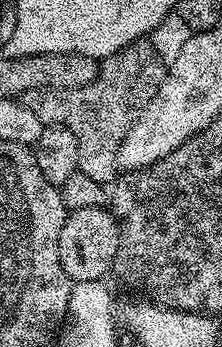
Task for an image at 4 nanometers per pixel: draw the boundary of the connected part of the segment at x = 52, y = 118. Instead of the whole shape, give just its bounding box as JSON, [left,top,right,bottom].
[21,41,167,185]

